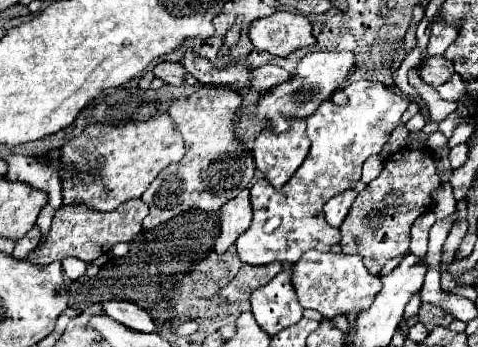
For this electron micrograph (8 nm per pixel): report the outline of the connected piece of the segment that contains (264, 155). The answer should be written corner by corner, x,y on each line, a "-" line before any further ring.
293,121
291,129
285,133
271,133
271,131
263,131
257,135
255,139
255,147
253,147
253,157
255,157
255,165
257,169
261,169
267,177
267,181
273,187
281,187
285,185
291,175
297,171
297,167
305,161
309,153
309,137
305,133
305,121

